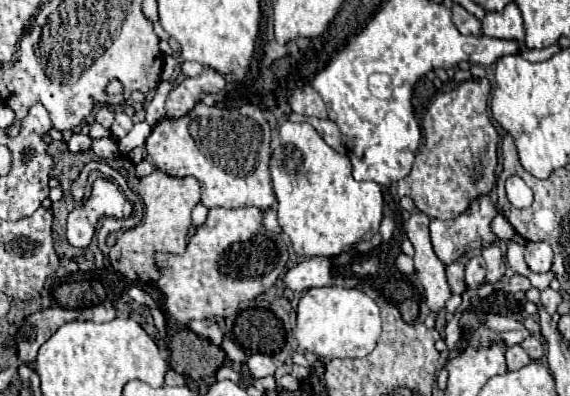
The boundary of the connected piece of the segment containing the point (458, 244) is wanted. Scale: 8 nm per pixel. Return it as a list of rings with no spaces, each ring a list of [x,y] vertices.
[[[484,195],[484,197],[476,199],[476,201],[472,201],[472,205],[462,215],[458,215],[458,219],[450,219],[450,221],[438,221],[438,219],[434,219],[434,221],[430,221],[432,247],[434,247],[436,255],[438,255],[438,259],[444,265],[448,265],[448,263],[454,263],[456,259],[460,259],[470,249],[478,249],[478,247],[486,247],[486,245],[494,243],[496,237],[494,237],[494,233],[490,229],[490,223],[492,223],[492,219],[494,219],[496,213],[498,211],[492,205],[490,197]]]

